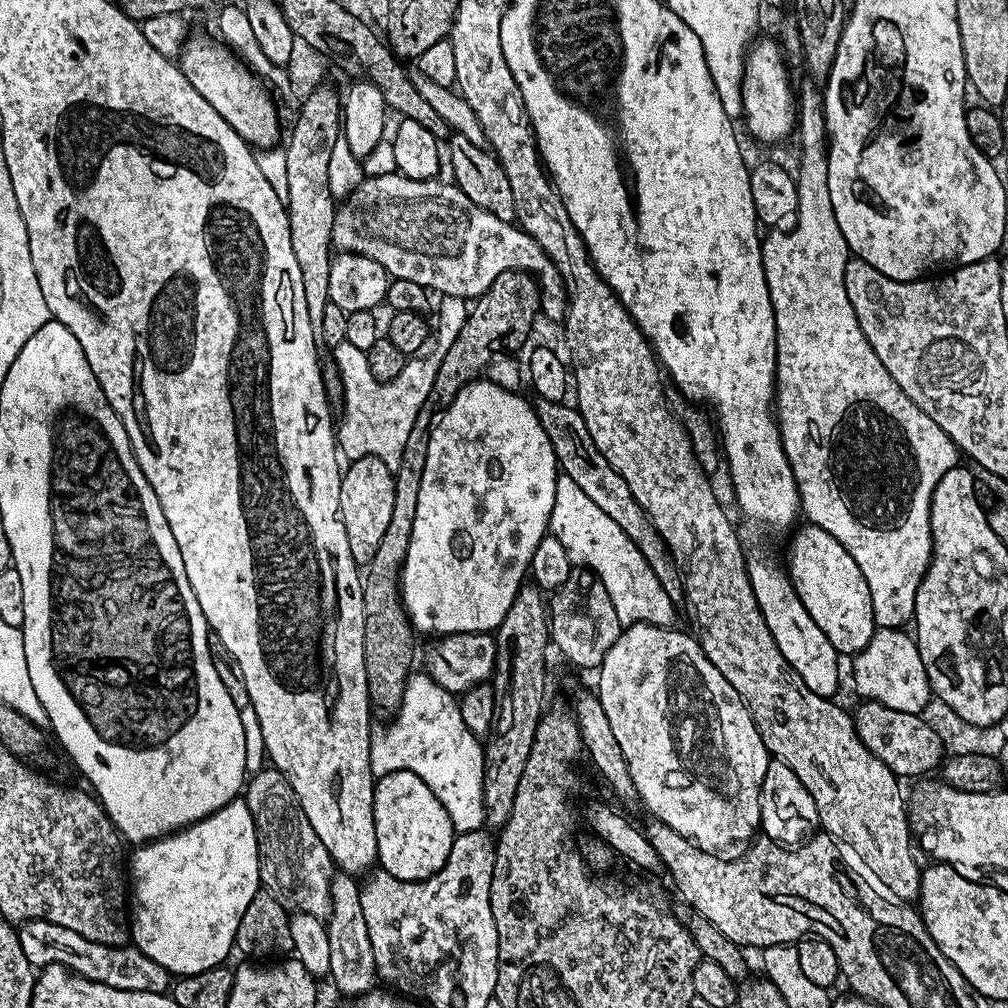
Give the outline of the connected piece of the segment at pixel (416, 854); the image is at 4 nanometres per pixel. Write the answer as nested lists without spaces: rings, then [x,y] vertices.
[[[410,770],[391,772],[375,781],[374,830],[379,867],[399,880],[425,880],[433,876],[448,861],[458,835],[436,791]]]

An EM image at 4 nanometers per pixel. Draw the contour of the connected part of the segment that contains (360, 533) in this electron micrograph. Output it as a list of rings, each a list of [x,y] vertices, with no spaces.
[[[373,456],[351,461],[343,469],[340,478],[340,517],[342,526],[346,526],[346,542],[350,542],[350,554],[357,566],[371,564],[374,554],[378,554],[378,545],[382,543],[394,511],[395,481],[393,469]]]

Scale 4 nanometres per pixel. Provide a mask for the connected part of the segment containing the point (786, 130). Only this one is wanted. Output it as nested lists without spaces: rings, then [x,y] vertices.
[[[774,39],[760,40],[749,47],[744,61],[744,81],[742,82],[742,119],[748,132],[764,144],[776,144],[788,135],[793,135],[798,124],[798,100],[792,97],[792,86],[788,78],[788,68],[784,49]]]

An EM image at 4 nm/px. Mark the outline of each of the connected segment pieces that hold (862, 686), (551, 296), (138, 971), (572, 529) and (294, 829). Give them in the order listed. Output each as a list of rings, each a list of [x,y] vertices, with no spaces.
[[[877,628],[864,649],[855,653],[852,680],[856,683],[857,694],[864,700],[890,706],[890,710],[923,713],[928,700],[933,699],[932,687],[915,639],[906,633],[899,628]]]
[[[396,172],[385,176],[364,178],[356,188],[347,193],[348,200],[339,205],[334,218],[332,246],[336,252],[357,252],[374,258],[388,272],[389,277],[418,282],[436,294],[457,296],[463,300],[478,298],[503,272],[531,272],[540,285],[540,312],[548,320],[563,321],[566,311],[564,280],[552,259],[515,223],[494,218],[486,210],[474,206],[455,183],[444,184],[438,179],[411,180]]]
[[[45,920],[21,921],[17,932],[23,953],[34,968],[58,964],[79,976],[114,986],[115,989],[152,993],[169,991],[172,982],[170,974],[133,944],[110,946],[108,943],[92,942],[77,931]]]
[[[563,474],[556,477],[556,489],[554,490],[554,510],[552,511],[552,523],[550,525],[550,534],[562,542],[562,547],[566,549],[566,554],[572,559],[573,565],[580,568],[589,568],[589,570],[606,586],[606,594],[610,594],[610,602],[614,602],[614,614],[618,614],[618,622],[621,626],[629,624],[657,624],[660,628],[673,627],[677,622],[677,605],[662,590],[662,582],[650,570],[646,558],[642,558],[642,550],[634,546],[634,542],[606,514],[589,496],[575,484],[574,478]]]
[[[265,766],[261,772],[254,772],[246,784],[246,799],[256,827],[260,851],[260,882],[263,891],[270,893],[279,904],[293,913],[305,912],[326,918],[332,912],[330,898],[330,882],[334,868],[332,856],[326,850],[326,846],[322,846],[318,834],[314,834],[314,826],[310,826],[310,818],[306,818],[306,810],[302,810],[302,802],[298,802],[298,794],[294,794],[294,786],[290,786],[288,779],[271,766]]]

